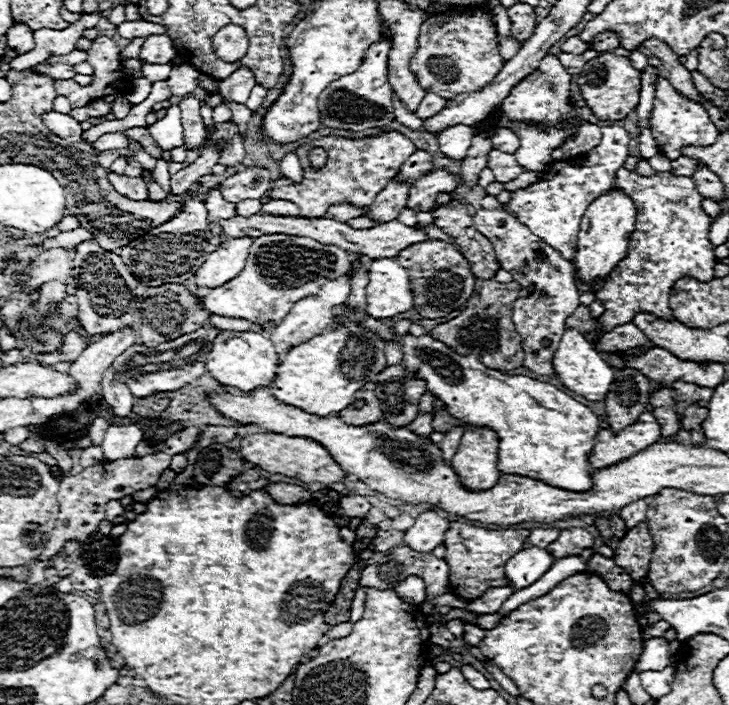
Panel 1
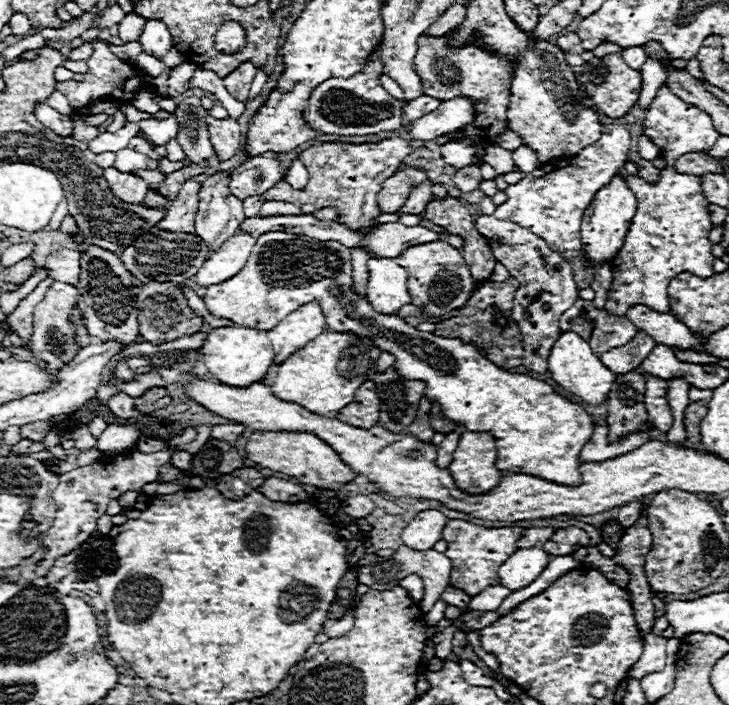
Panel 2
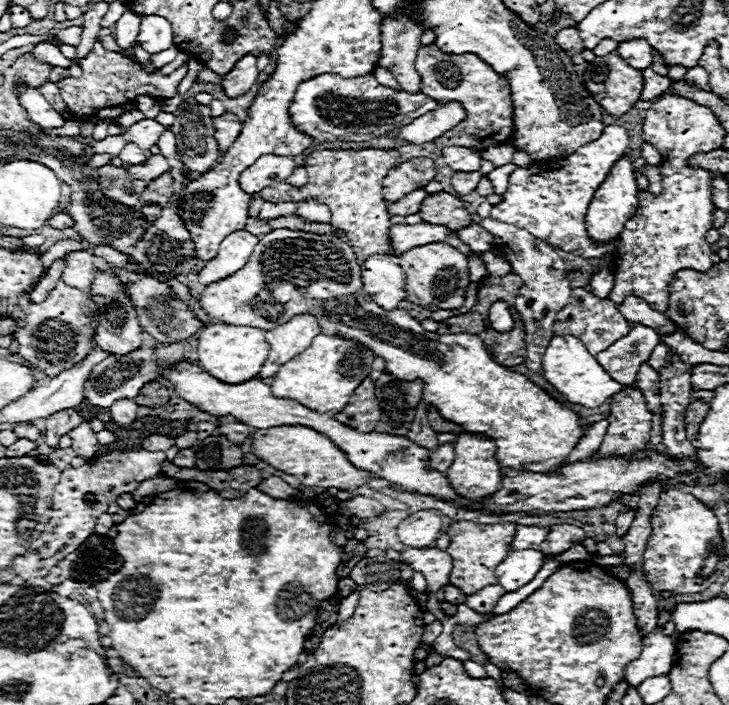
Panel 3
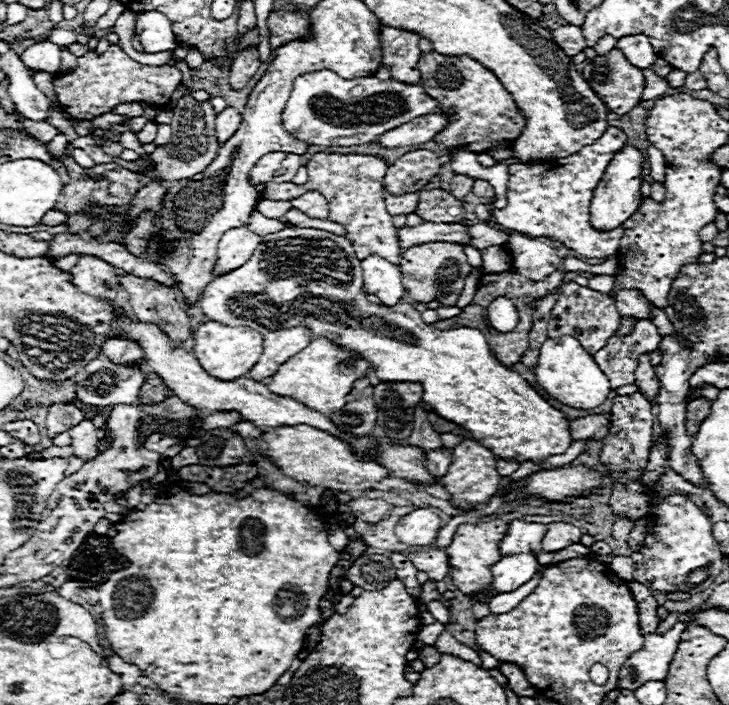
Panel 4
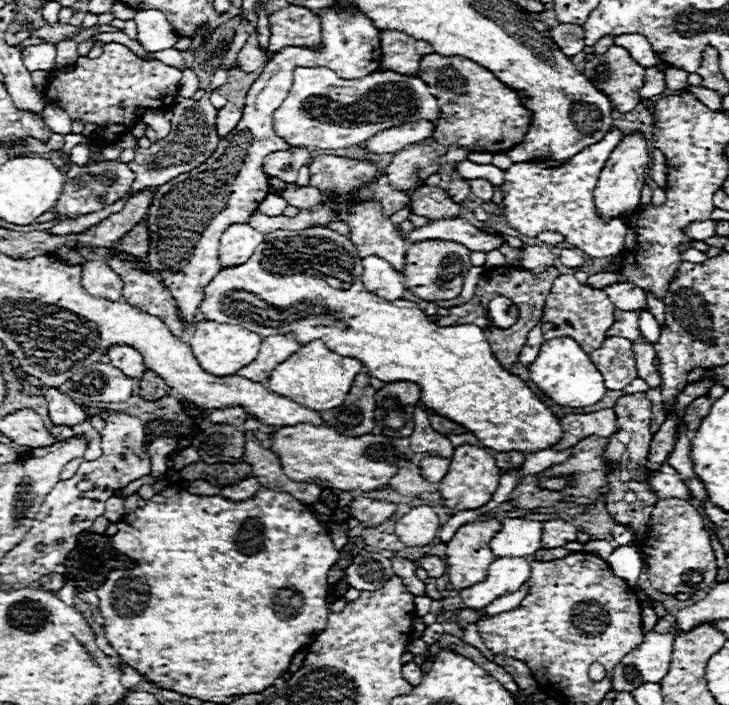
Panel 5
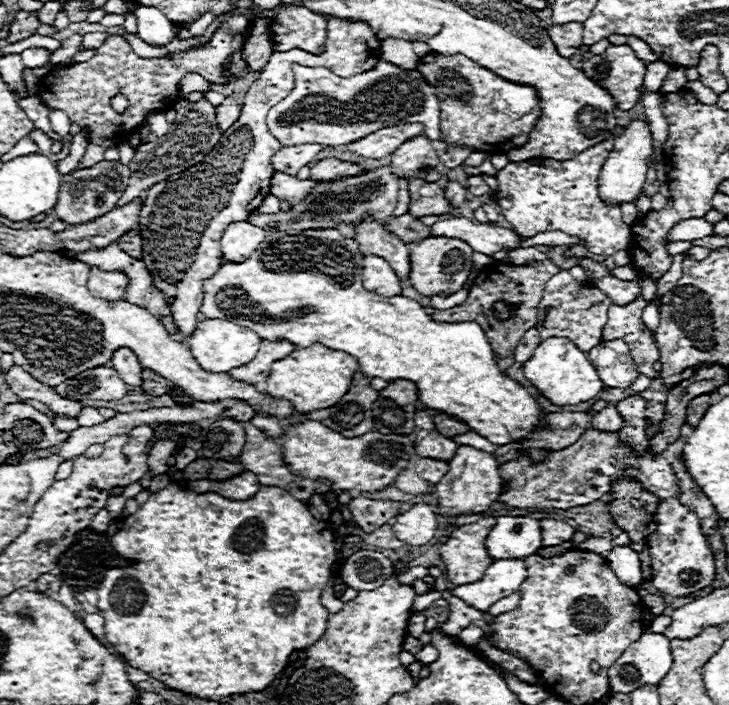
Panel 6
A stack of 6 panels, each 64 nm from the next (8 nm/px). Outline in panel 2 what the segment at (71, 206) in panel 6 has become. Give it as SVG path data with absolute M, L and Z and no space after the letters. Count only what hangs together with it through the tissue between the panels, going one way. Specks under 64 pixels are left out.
M112 166L104 168L102 174L104 174L104 180L114 196L118 196L120 200L124 200L128 204L142 204L144 202L144 196L148 192L148 184L142 178L136 178L134 174L128 174L128 172L120 172Z

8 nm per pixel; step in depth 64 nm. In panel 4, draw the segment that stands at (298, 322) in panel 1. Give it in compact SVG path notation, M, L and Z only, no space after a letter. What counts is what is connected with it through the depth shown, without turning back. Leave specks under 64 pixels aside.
M304 326L276 330L264 336L264 354L260 360L252 366L252 370L246 374L252 380L264 380L270 378L280 364L284 364L292 354L298 354L308 346L308 340L312 340L310 332Z

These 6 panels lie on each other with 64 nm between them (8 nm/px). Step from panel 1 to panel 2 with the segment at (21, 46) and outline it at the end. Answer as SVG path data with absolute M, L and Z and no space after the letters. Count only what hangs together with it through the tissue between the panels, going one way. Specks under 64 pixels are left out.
M14 12L12 18L10 18L10 26L12 35L14 35L17 40L22 40L32 24L30 24L30 20L28 20L22 12Z

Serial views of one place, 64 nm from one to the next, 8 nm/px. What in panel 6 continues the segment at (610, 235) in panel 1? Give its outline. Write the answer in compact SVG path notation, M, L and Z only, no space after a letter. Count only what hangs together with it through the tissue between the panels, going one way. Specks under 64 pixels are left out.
M632 120L616 138L616 146L612 154L608 156L608 162L604 164L604 170L600 174L600 196L606 202L630 202L636 200L642 192L648 166L652 162L652 132L650 124L644 120Z

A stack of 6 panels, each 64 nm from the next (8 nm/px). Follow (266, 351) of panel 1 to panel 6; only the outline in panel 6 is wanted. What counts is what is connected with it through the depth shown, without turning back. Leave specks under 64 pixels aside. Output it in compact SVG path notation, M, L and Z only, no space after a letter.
M216 318L216 320L198 322L194 334L188 340L188 348L190 348L192 356L196 358L196 362L204 370L208 370L208 372L228 372L232 368L248 364L256 356L260 342L262 342L260 336L256 332L252 332L250 328Z

